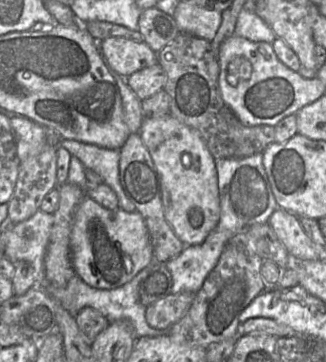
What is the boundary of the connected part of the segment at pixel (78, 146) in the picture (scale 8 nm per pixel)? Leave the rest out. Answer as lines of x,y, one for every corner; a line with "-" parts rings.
63,139
60,146
77,157
85,168
97,172
103,178
104,183
115,191
121,209
127,212
136,211
136,206
126,196
120,183
118,149
108,149
73,139

